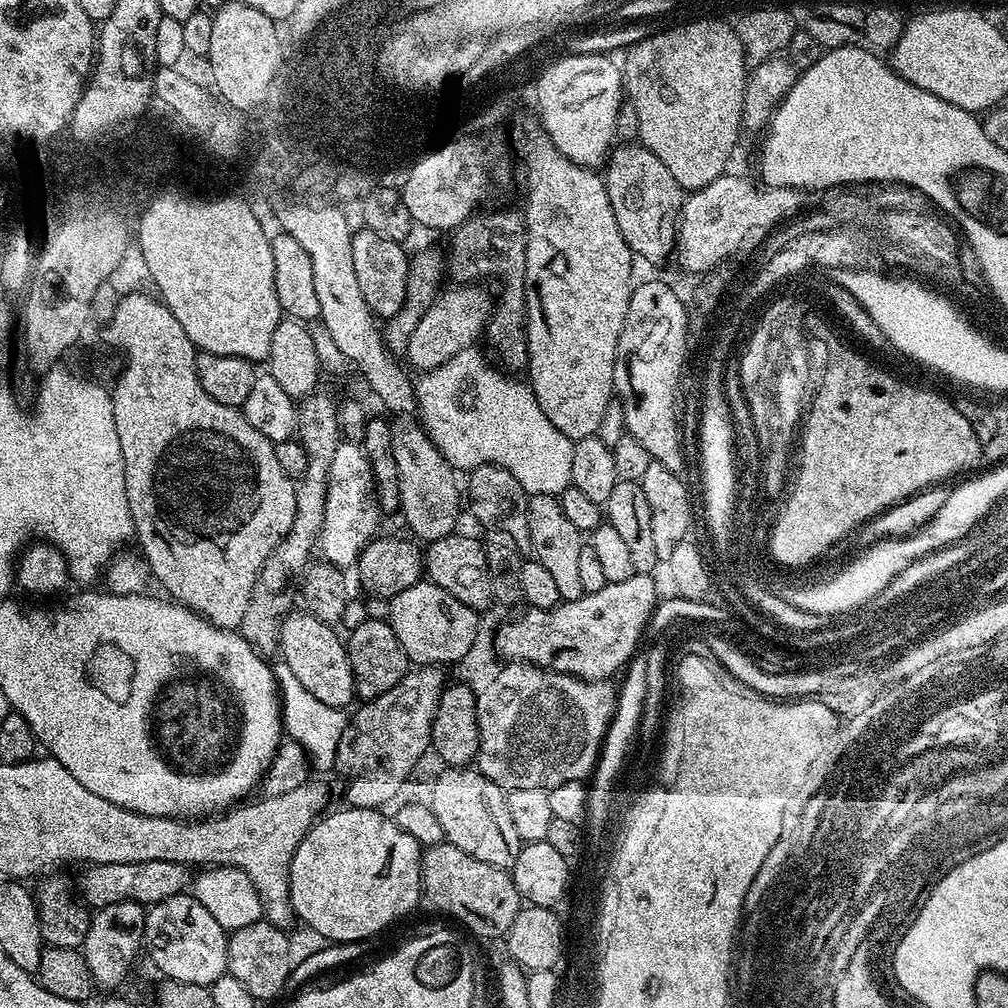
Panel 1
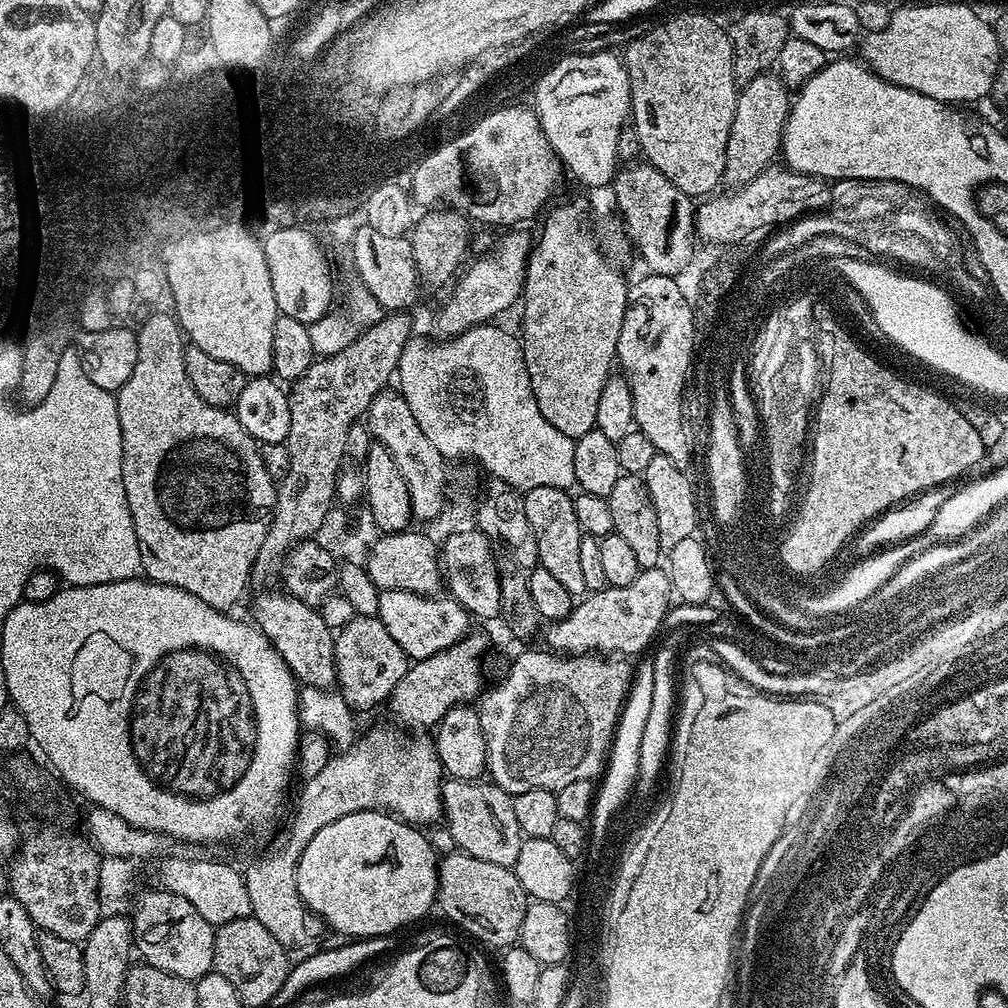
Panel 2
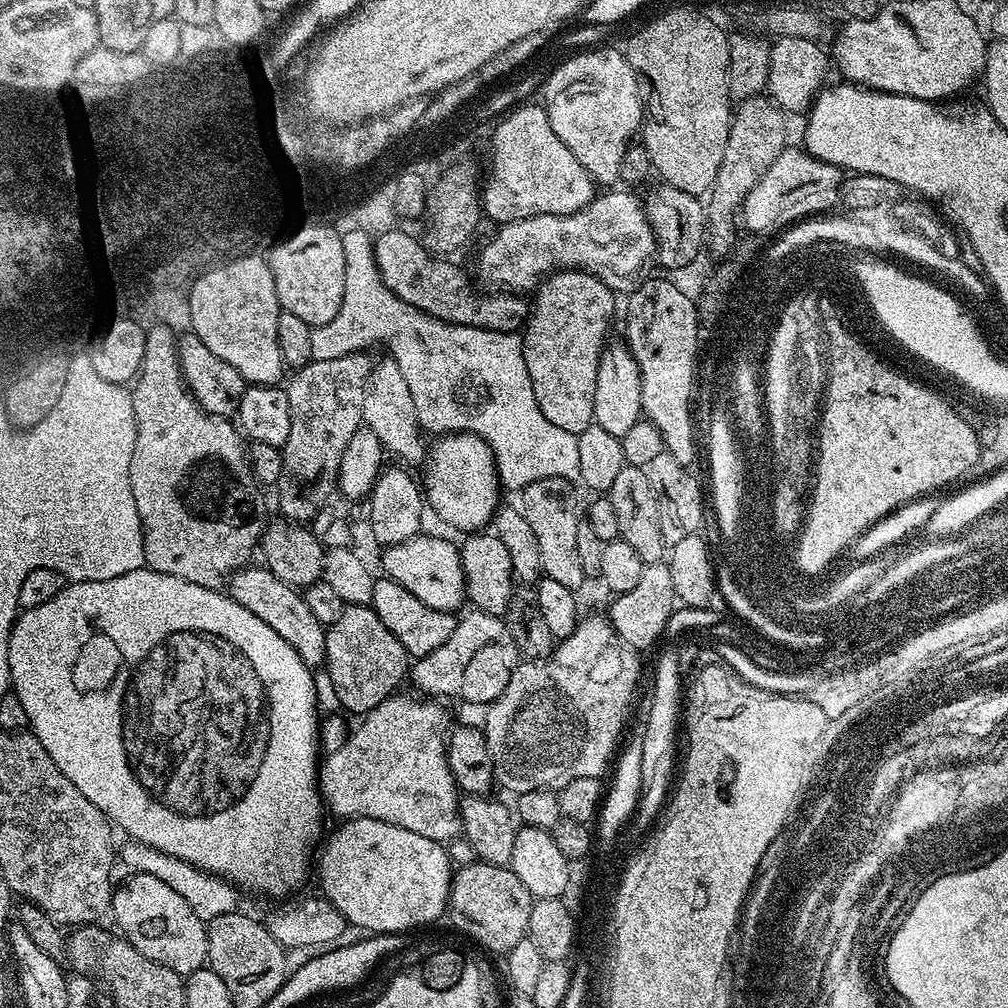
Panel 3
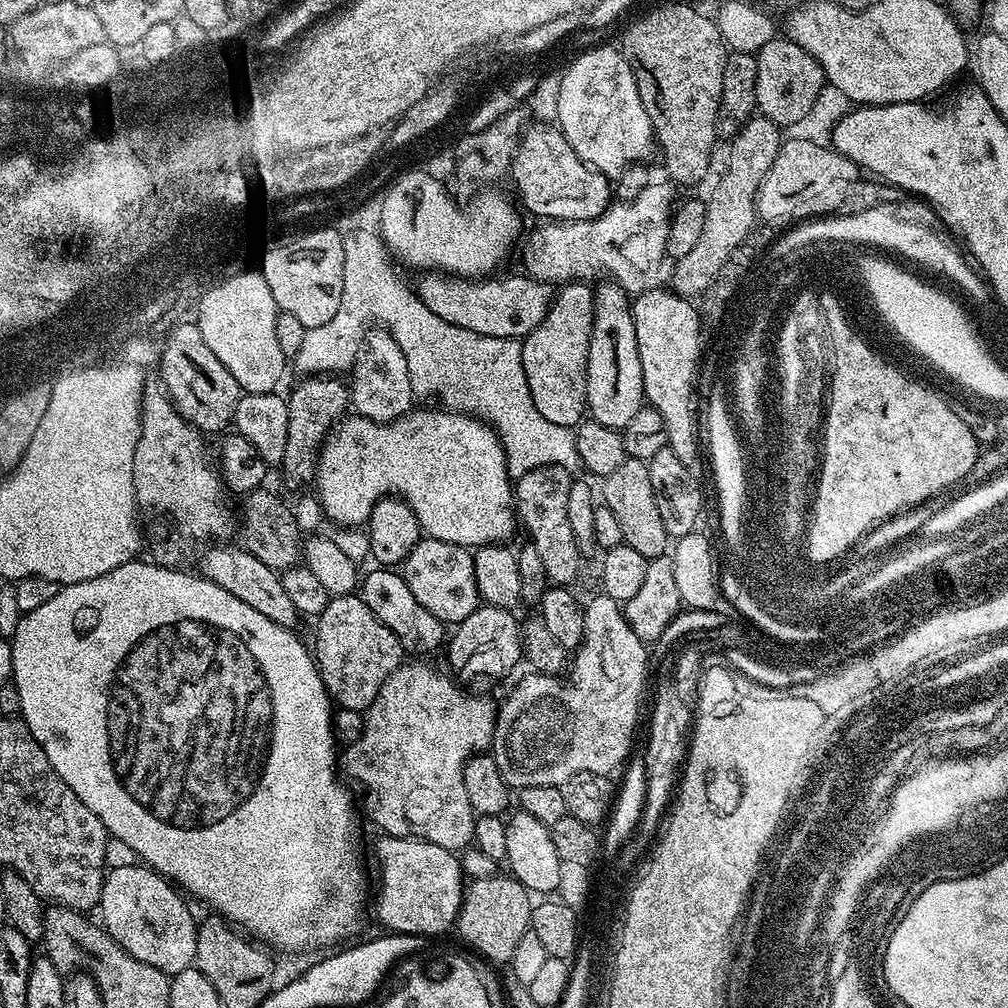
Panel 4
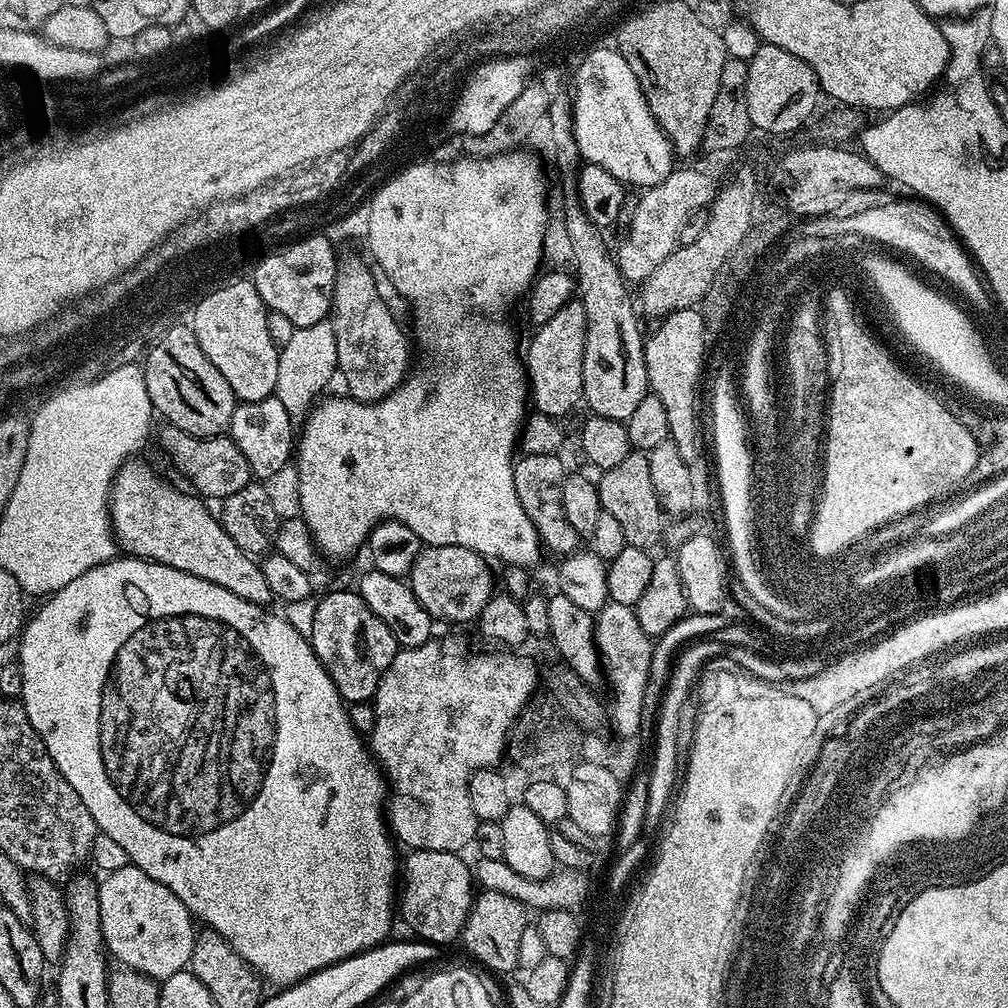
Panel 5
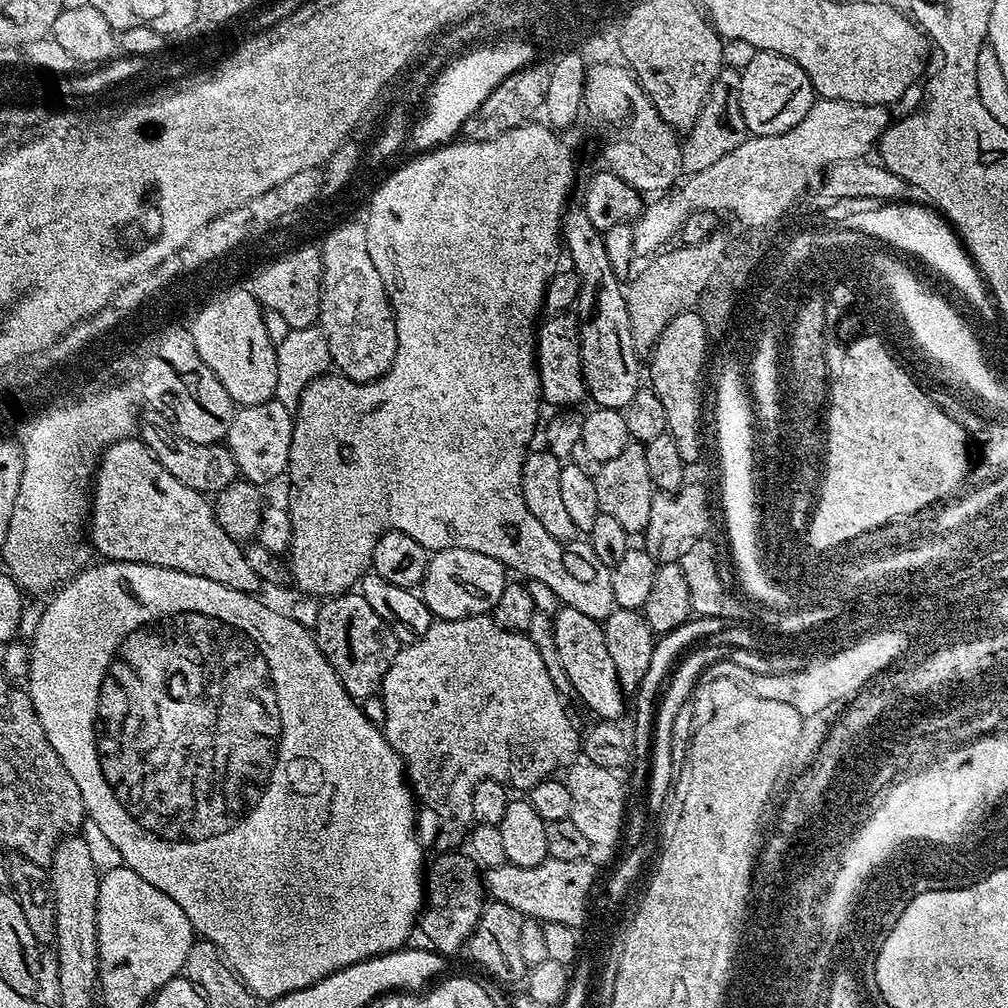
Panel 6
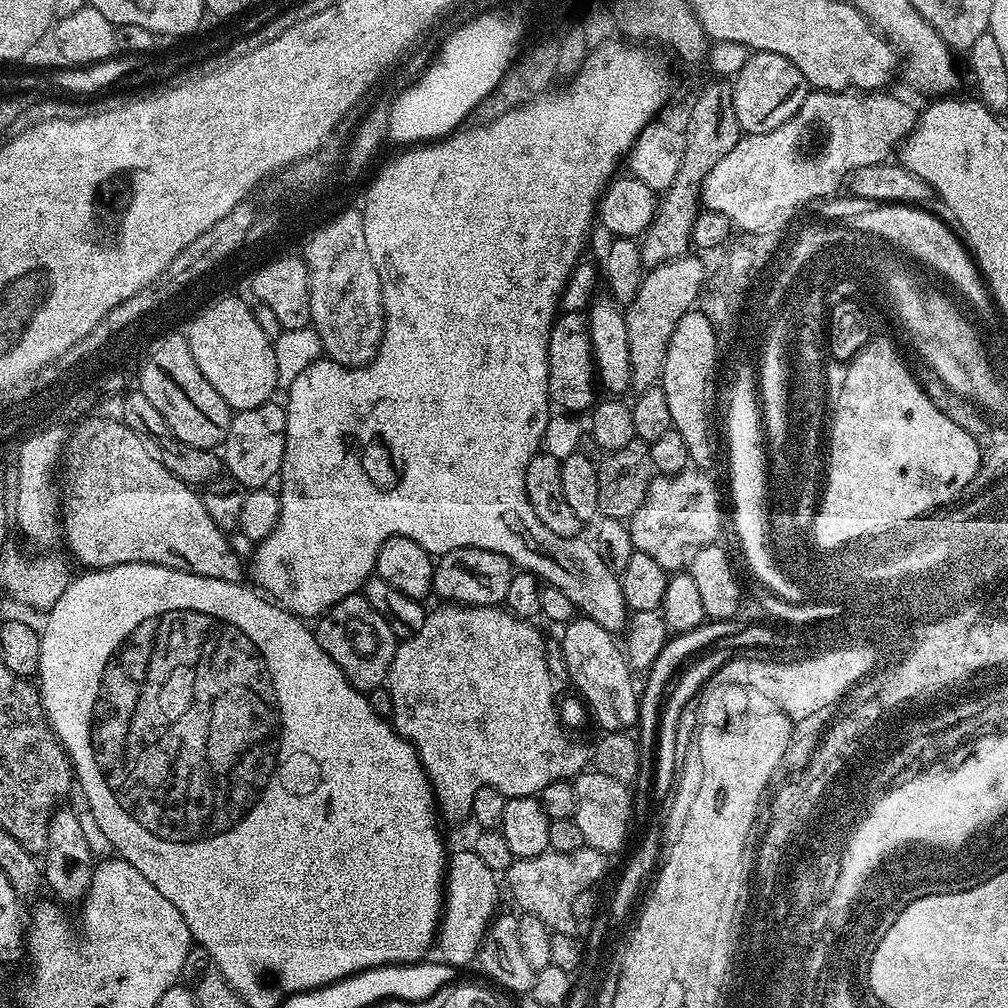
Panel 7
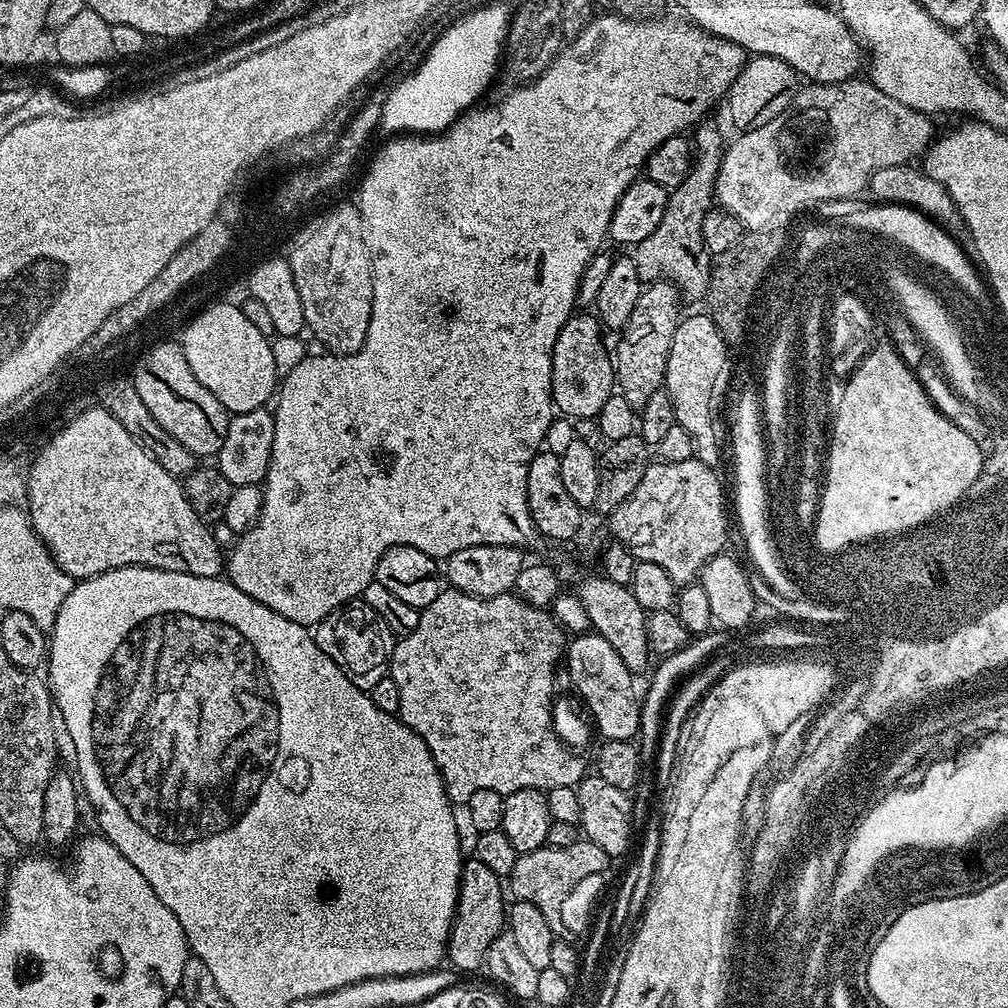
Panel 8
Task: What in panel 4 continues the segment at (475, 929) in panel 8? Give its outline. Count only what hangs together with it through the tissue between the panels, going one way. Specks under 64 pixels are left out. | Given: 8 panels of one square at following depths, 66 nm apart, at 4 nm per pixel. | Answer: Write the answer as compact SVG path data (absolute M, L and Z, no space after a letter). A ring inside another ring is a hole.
M381 835L376 844L376 856L380 859L380 893L374 896L374 912L385 924L385 929L393 933L418 935L425 938L440 936L447 928L451 929L460 912L460 904L464 901L466 877L460 869L460 857L450 850L442 850L442 846L434 846L425 840L411 836Z

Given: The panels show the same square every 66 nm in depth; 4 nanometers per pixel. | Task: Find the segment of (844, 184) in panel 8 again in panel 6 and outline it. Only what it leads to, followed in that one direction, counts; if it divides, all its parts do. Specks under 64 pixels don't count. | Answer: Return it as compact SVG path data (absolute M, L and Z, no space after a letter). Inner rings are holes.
M820 98L810 106L806 118L802 118L798 126L773 136L749 135L748 139L742 142L742 146L718 158L714 166L706 166L706 170L691 173L684 178L688 180L681 179L675 187L663 193L662 197L653 199L656 201L653 204L651 201L645 207L634 224L633 246L635 251L641 257L644 255L644 258L659 253L669 243L667 240L679 233L686 218L702 210L710 210L717 214L729 212L730 215L737 216L741 220L745 229L766 226L767 222L773 219L772 216L780 213L786 214L789 211L788 207L807 190L808 184L815 185L832 165L840 160L859 160L867 157L871 153L868 151L871 148L873 151L879 145L881 134L889 126L888 112L889 109L883 104L859 104L858 102Z

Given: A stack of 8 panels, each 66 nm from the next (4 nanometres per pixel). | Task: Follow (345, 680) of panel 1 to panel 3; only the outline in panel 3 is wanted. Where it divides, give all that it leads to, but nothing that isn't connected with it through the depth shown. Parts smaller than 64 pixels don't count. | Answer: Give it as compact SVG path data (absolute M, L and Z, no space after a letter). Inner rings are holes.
M245 566L232 573L226 584L232 599L246 606L250 614L258 614L258 618L262 618L262 622L266 622L270 630L275 630L281 638L286 638L286 642L294 648L306 667L319 669L324 664L326 654L325 625L320 624L318 618L314 618L314 614L310 614L310 606L306 606L303 595L297 589L274 578L267 566L252 567Z

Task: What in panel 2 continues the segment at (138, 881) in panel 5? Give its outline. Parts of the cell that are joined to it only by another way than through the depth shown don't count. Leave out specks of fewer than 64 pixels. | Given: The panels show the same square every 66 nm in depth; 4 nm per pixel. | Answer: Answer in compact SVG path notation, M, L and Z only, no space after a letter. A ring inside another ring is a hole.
M163 890L142 892L135 897L136 909L130 912L135 951L141 952L144 955L141 957L158 970L166 970L178 978L193 982L213 971L216 937L213 924L206 922L206 918L202 918L202 914L198 914L198 910L194 910L194 906L178 894Z

